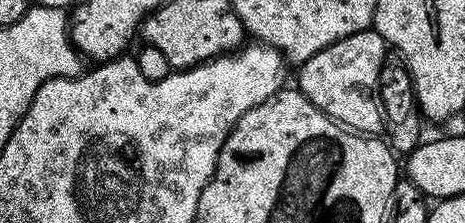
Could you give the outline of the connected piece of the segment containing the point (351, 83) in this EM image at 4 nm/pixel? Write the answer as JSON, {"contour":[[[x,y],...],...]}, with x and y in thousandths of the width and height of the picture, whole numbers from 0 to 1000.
{"contour":[[[802,130],[759,148],[656,269],[641,305],[639,390],[662,453],[723,552],[791,614],[813,610],[824,587],[824,502],[811,395],[819,291],[834,224],[824,170]]]}

